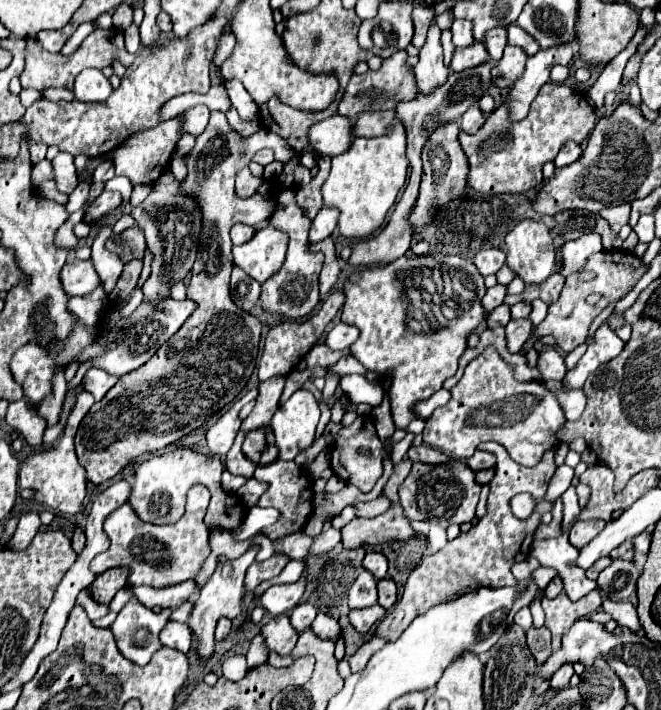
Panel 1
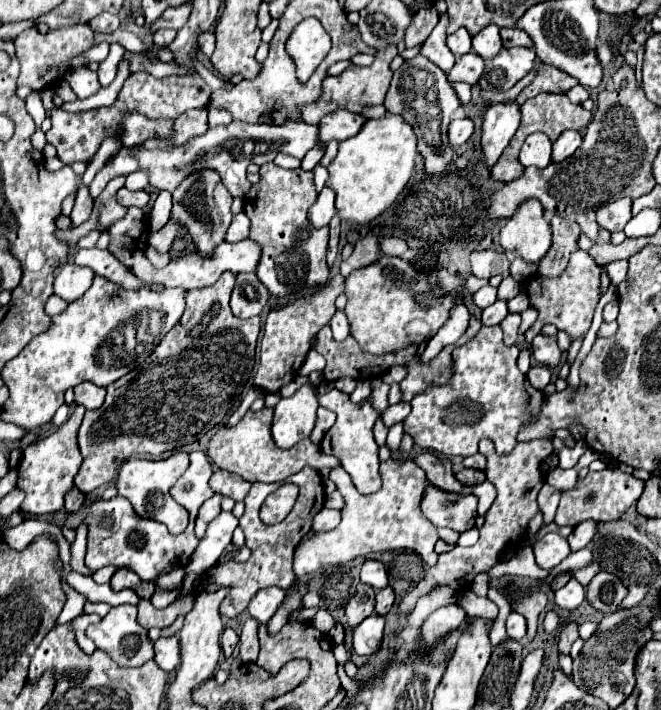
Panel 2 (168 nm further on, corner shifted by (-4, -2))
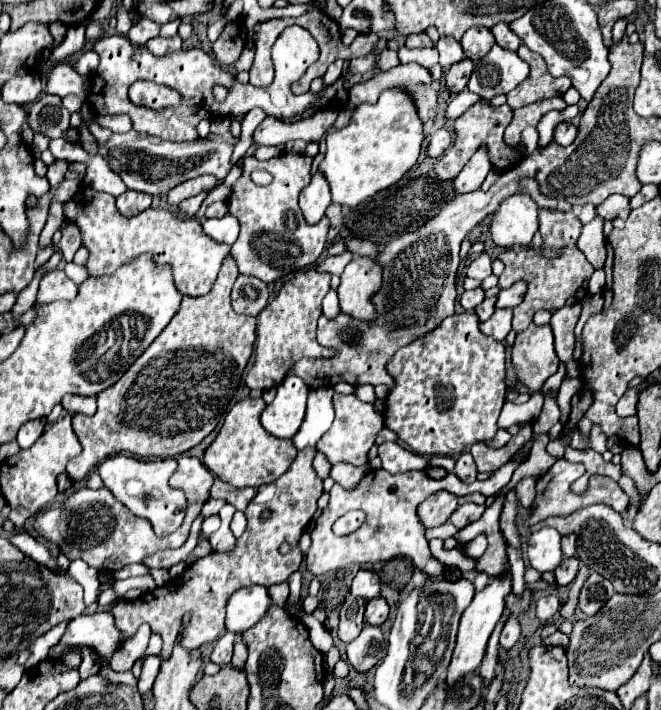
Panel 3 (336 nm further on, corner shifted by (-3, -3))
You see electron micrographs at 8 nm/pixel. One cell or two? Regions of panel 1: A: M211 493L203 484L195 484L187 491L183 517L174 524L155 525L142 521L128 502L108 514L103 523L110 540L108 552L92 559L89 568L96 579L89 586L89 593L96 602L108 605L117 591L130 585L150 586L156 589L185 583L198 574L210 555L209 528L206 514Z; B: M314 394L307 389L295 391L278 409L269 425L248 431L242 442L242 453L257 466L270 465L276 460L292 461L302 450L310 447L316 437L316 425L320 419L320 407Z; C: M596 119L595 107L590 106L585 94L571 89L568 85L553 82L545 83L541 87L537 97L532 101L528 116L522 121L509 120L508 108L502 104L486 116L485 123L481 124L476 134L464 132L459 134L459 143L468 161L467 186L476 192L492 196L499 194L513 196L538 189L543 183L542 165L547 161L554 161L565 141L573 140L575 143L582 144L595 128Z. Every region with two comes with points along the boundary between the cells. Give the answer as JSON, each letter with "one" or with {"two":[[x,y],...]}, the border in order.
{"A":{"two":[[130,573],[130,569],[126,565],[121,565],[107,568],[96,576]]},"B":{"two":[[269,423],[274,441],[279,459]]},"C":"one"}

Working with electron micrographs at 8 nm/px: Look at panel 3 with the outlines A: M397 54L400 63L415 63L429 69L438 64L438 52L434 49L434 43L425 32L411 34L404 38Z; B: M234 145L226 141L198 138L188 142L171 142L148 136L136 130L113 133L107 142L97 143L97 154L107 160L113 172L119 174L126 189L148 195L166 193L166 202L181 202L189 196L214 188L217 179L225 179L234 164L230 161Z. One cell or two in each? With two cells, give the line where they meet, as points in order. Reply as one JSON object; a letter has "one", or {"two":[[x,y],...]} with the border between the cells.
{"A":{"two":[[403,43],[409,48],[433,48]]},"B":{"two":[[218,178],[212,174],[200,174],[194,178],[185,179],[165,192]]}}

